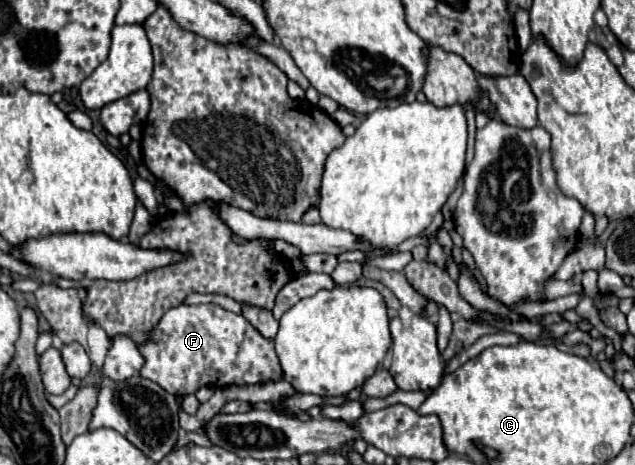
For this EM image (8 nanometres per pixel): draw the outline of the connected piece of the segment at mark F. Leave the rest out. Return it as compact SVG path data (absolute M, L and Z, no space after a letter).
M182 303L170 309L150 333L148 343L140 345L140 353L146 359L140 375L182 397L196 393L200 387L254 385L282 379L272 339L262 337L242 315L214 303Z

